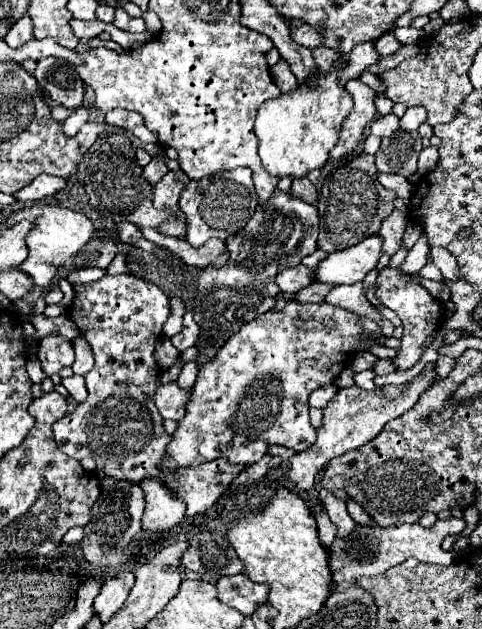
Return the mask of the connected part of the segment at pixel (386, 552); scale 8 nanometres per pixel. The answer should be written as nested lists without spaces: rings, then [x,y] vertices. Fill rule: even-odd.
[[[454,516],[448,520],[438,520],[428,530],[422,528],[420,524],[400,524],[400,526],[390,526],[390,528],[380,528],[376,524],[374,526],[356,526],[356,530],[350,538],[336,540],[336,544],[332,544],[328,548],[334,582],[342,584],[342,582],[352,582],[358,576],[378,576],[378,574],[384,574],[388,568],[404,562],[406,558],[452,566],[456,562],[456,554],[444,552],[440,548],[440,544],[446,536],[460,534],[464,528],[466,528],[466,522],[462,518],[454,518]]]

